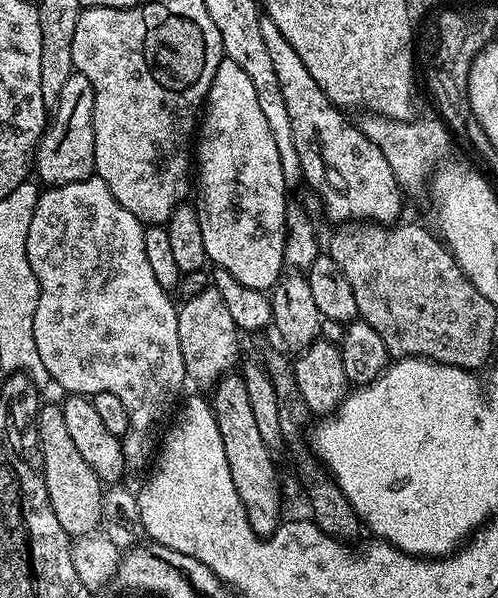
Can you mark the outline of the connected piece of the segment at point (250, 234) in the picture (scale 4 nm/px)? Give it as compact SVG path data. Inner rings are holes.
M226 59L217 67L217 75L213 75L201 113L201 124L197 129L197 169L197 193L199 189L203 196L197 201L197 212L208 262L229 271L245 287L262 291L274 289L285 269L283 252L287 238L289 186L281 167L281 155L277 155L273 131L269 131L269 122L257 104L257 90L249 75L245 75L237 63Z

